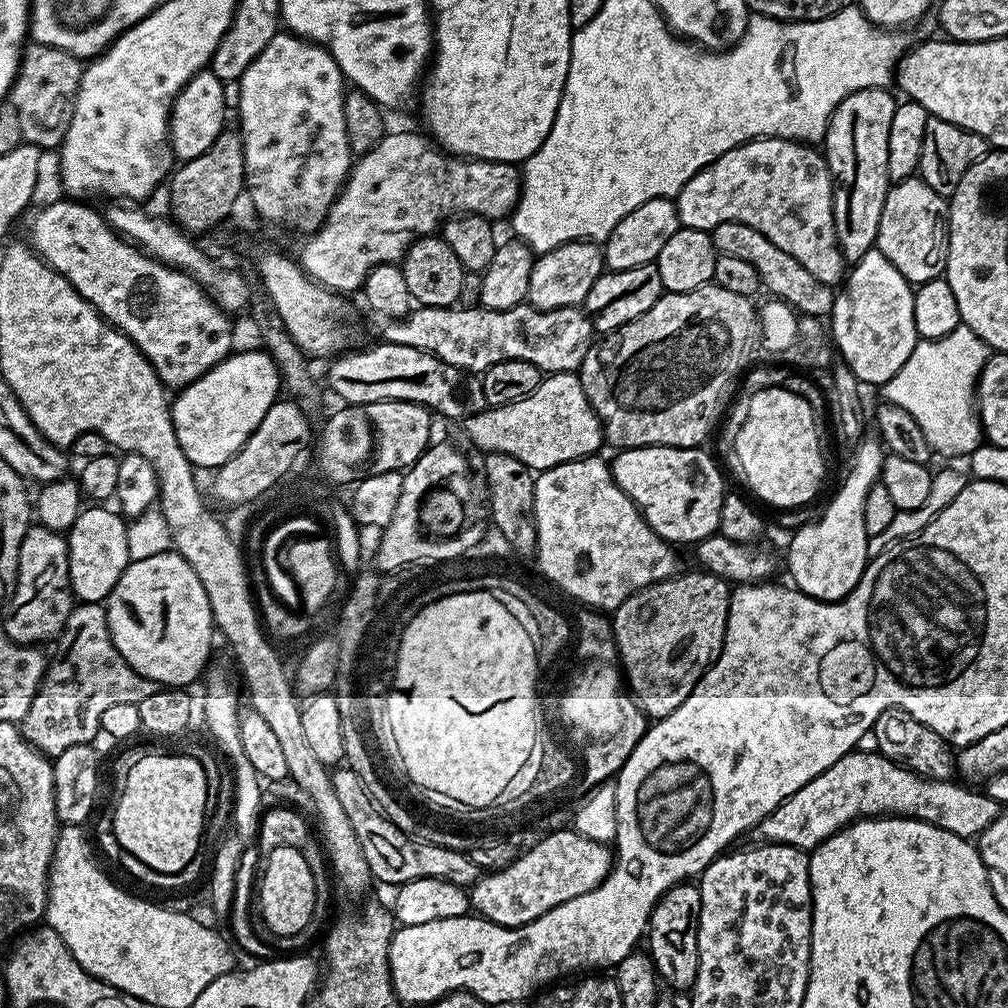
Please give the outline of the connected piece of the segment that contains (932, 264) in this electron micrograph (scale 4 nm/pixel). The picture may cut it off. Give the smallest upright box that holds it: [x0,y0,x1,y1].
[875,175,949,286]

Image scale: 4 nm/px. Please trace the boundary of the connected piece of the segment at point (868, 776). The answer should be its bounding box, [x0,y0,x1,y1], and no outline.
[755,750,1001,850]

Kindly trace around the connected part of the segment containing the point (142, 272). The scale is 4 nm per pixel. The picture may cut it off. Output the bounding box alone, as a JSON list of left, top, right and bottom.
[27,198,234,390]

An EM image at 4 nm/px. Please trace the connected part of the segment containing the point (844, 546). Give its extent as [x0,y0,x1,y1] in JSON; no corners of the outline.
[788,439,885,600]

